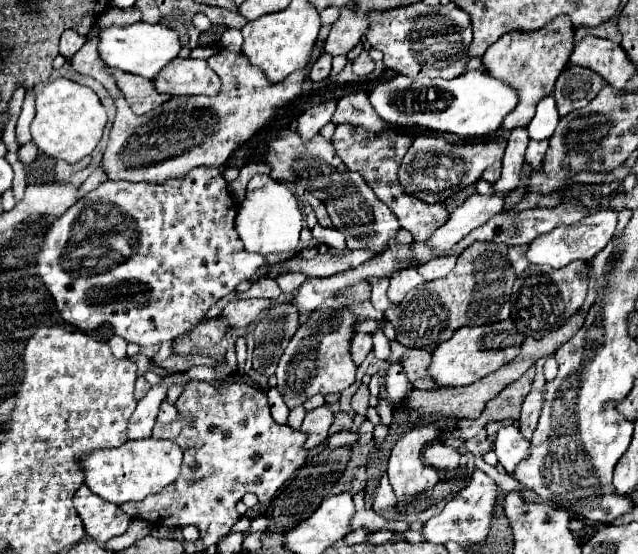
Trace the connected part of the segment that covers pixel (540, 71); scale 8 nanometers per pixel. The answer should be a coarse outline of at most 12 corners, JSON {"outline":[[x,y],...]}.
{"outline":[[557,16],[535,32],[503,34],[485,52],[487,74],[519,104],[503,130],[527,126],[553,92],[575,46]]}

